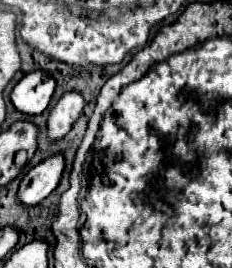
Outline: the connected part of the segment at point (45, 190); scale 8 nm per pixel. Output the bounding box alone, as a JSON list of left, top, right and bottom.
[20,153,64,205]

